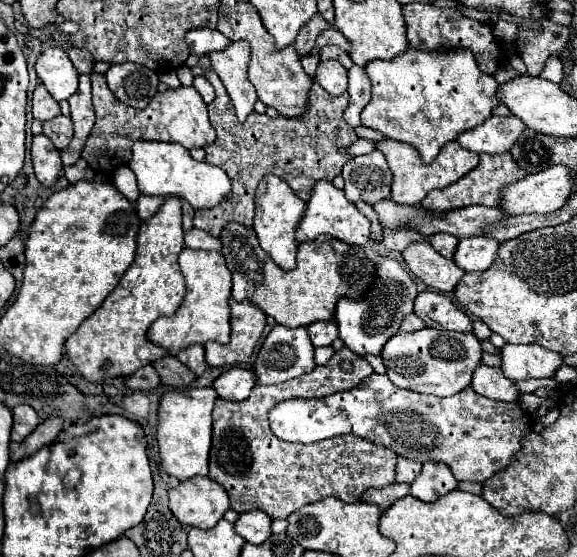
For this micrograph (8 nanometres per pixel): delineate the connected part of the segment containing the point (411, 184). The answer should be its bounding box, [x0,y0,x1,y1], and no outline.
[375,140,479,204]

